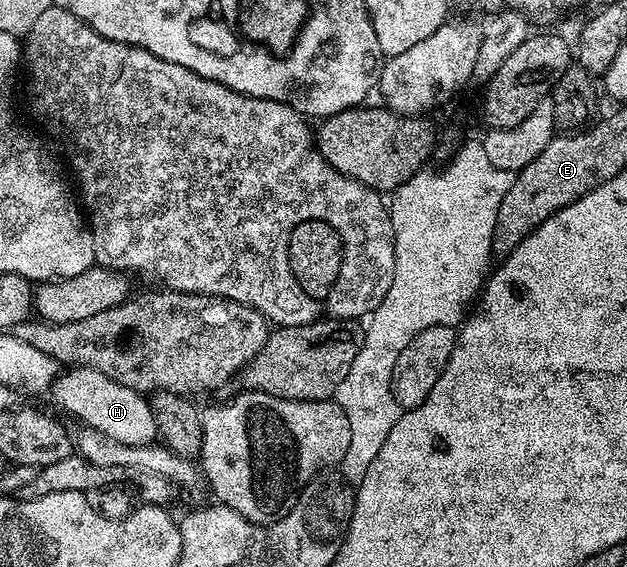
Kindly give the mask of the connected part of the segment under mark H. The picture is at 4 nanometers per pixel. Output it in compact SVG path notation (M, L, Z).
M73 364L62 369L53 381L52 394L59 409L74 414L88 429L103 432L119 444L147 446L157 438L153 407L146 395L111 380L111 376L103 376L95 368Z

